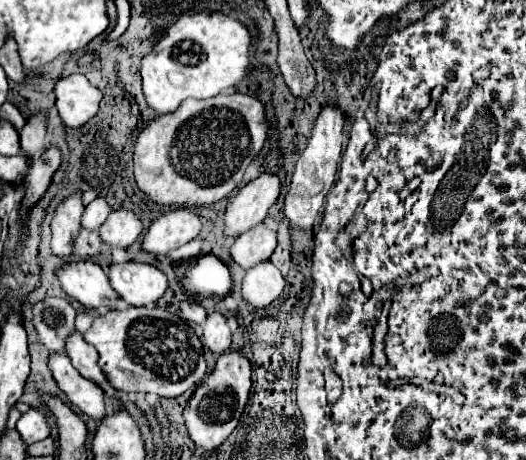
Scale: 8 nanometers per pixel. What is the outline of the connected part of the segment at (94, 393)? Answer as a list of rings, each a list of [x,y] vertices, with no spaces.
[[[66,353],[52,355],[48,365],[52,369],[58,387],[66,393],[68,401],[82,413],[86,413],[90,419],[100,423],[102,417],[106,417],[104,391],[94,381],[86,381],[84,377],[78,375]]]

